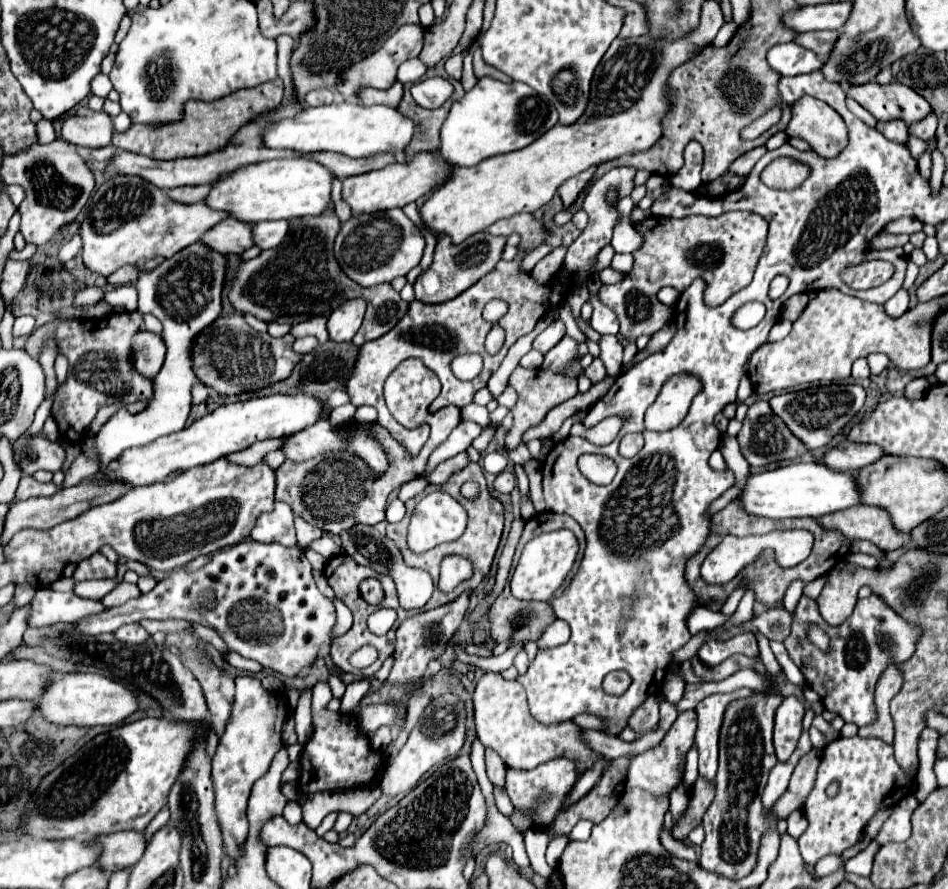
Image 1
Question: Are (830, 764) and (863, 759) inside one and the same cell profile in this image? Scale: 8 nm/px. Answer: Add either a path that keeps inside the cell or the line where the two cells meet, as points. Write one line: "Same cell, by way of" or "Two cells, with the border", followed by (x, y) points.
Same cell, by way of (857, 766)

